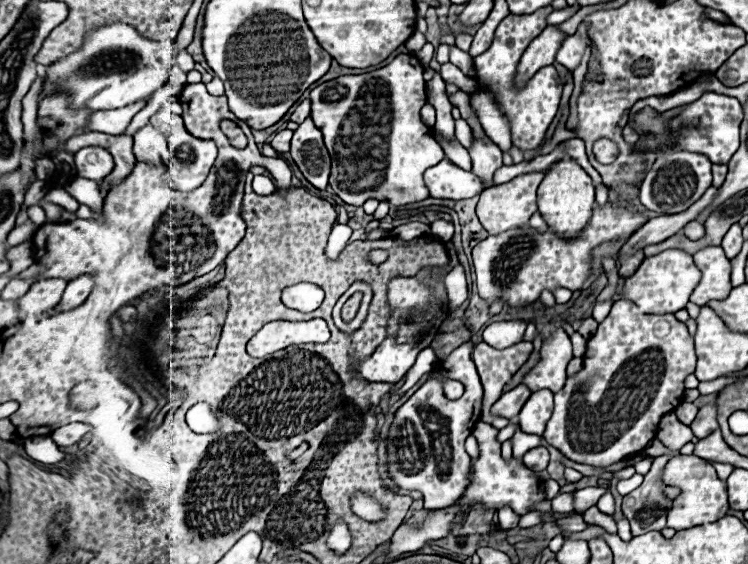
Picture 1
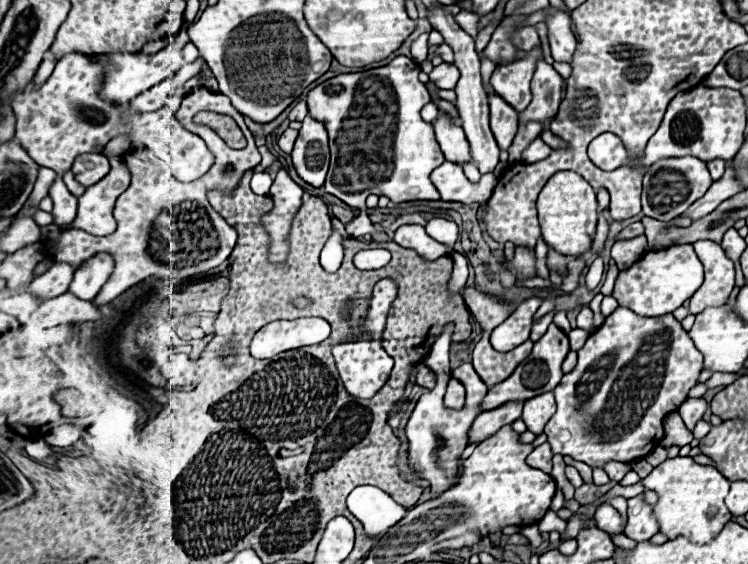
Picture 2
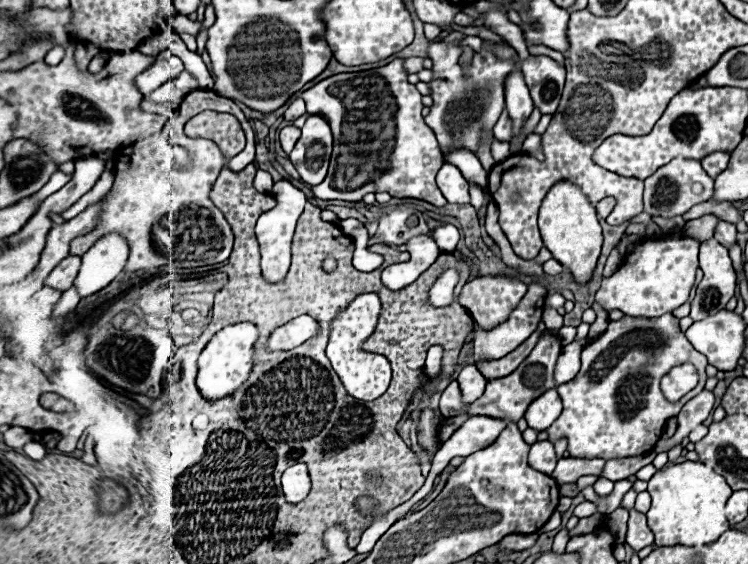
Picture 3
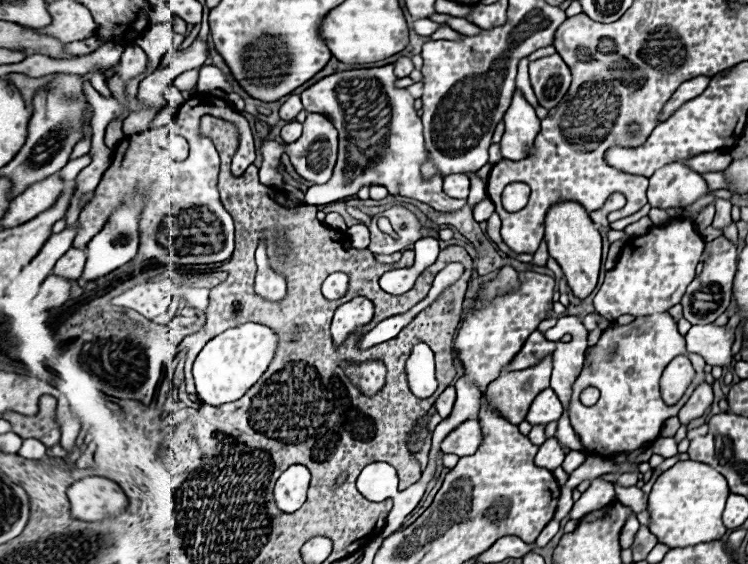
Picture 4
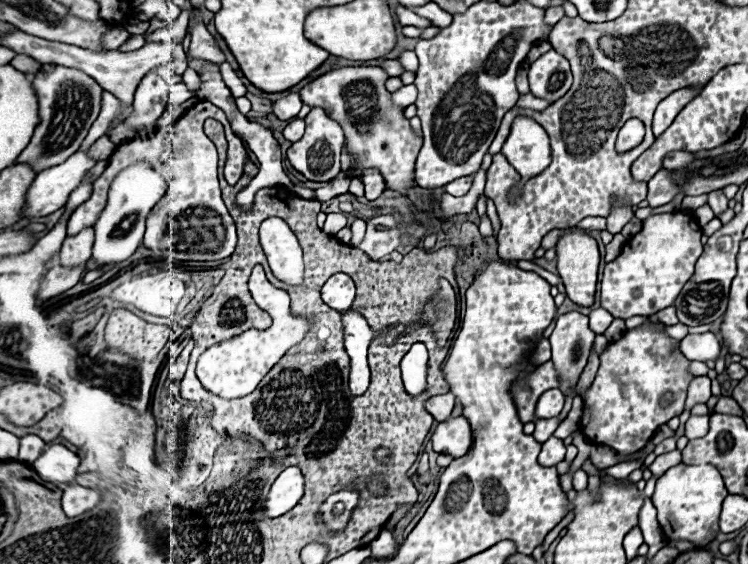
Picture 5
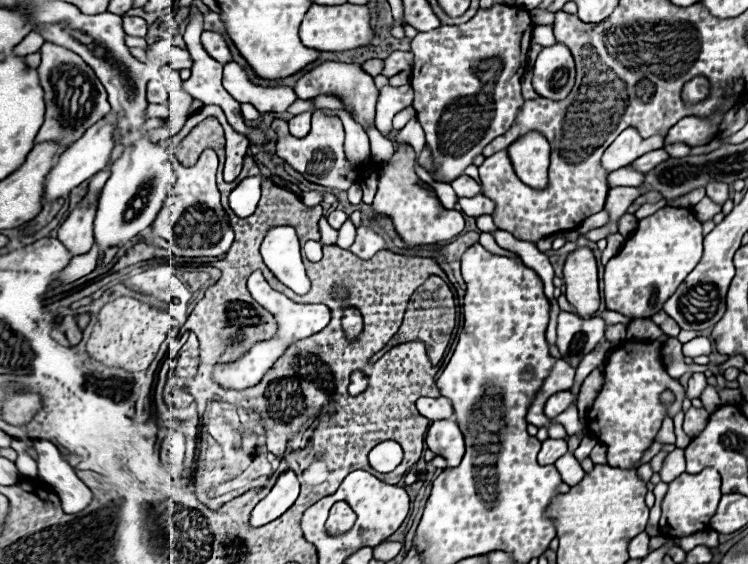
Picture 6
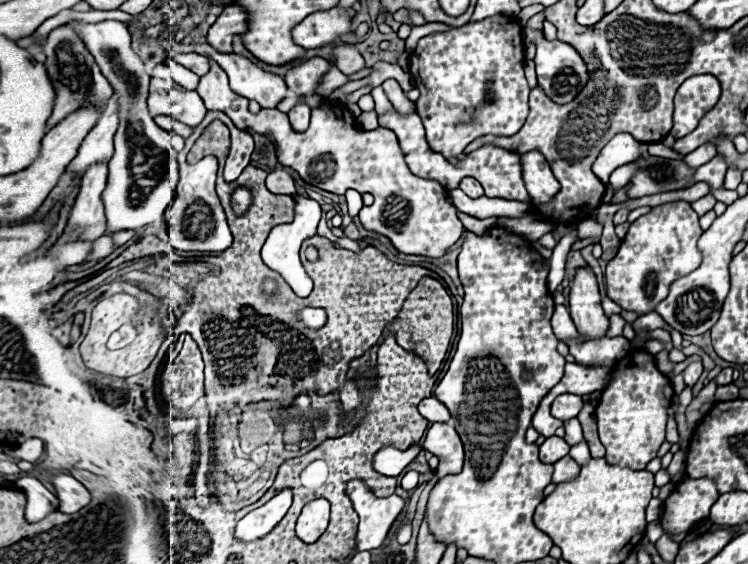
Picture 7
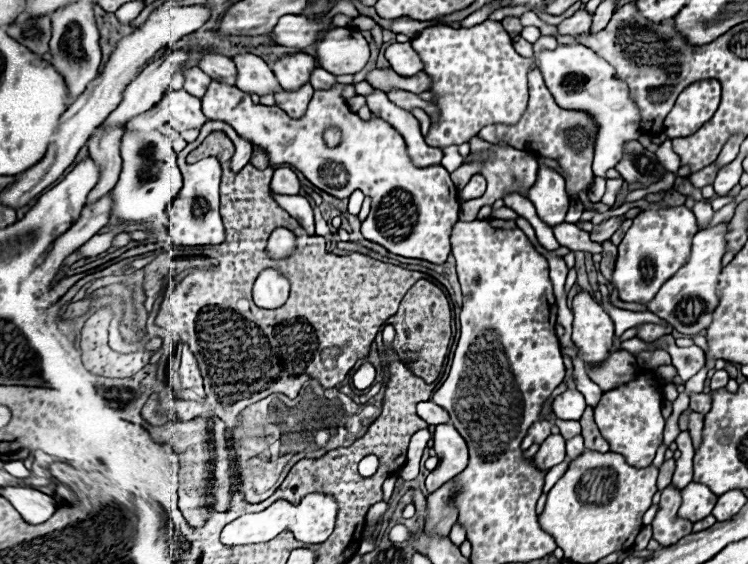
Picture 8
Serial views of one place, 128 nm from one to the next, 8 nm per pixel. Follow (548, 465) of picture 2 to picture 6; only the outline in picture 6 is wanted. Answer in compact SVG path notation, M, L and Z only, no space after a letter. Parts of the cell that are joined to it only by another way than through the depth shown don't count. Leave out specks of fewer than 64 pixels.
M548 438L542 442L542 450L538 452L538 464L542 466L548 466L548 464L554 464L560 456L564 456L568 450L566 450L566 440L564 438Z

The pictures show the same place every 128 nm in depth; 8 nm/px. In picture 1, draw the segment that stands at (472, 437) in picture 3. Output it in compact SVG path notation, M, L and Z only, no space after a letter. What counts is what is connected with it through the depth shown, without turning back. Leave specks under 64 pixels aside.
M518 384L514 390L506 392L500 396L500 400L490 408L492 416L502 416L502 418L514 418L518 416L522 404L526 404L526 400L530 398L530 390L524 384Z

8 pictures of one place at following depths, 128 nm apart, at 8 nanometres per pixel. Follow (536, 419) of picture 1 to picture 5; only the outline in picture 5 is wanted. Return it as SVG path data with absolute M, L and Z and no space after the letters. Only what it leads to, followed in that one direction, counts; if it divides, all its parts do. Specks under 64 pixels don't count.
M558 388L548 390L540 396L536 404L536 418L554 418L562 412L562 406L564 406L564 394Z

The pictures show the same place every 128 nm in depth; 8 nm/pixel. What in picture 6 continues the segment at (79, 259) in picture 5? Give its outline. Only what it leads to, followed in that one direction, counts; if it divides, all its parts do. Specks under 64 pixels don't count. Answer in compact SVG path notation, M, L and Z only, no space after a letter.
M78 202L78 206L68 214L68 218L58 228L58 240L70 250L72 256L86 254L94 244L92 226L96 216L96 206L98 204L82 206L82 202Z

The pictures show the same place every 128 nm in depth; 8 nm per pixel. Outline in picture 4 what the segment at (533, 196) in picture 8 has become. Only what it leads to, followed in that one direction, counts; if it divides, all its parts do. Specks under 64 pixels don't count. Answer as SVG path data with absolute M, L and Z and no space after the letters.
M520 92L514 94L508 112L504 114L506 132L500 140L502 158L524 160L534 154L534 140L540 132L540 120L534 108L524 100Z

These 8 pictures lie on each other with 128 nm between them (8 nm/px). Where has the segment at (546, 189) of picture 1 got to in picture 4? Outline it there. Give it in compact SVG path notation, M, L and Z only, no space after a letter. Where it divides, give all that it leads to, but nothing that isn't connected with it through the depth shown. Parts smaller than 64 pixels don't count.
M560 202L552 206L546 214L546 242L550 256L560 264L568 286L576 298L588 298L596 288L602 256L602 236L596 224L588 218L586 210L574 202Z

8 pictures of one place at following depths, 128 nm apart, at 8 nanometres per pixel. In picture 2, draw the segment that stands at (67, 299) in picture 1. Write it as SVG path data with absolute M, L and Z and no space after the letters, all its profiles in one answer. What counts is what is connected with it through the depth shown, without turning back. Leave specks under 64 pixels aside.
M110 254L92 256L74 272L74 280L68 292L72 292L80 300L92 300L110 278L112 268L114 268L114 256Z

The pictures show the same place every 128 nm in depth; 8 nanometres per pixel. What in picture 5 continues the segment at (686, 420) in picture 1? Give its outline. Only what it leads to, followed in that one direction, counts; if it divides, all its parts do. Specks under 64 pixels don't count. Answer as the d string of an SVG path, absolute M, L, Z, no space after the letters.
M696 376L688 386L688 398L686 398L686 410L690 410L698 402L708 402L710 398L710 378L708 376Z

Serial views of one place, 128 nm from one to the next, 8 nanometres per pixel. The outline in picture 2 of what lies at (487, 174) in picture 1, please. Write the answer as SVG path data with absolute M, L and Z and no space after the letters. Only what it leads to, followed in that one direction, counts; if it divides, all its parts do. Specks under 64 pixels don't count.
M434 4L428 8L428 20L432 24L434 30L438 30L446 44L454 50L454 66L460 70L460 80L456 84L456 108L460 112L460 118L462 118L462 128L466 132L466 138L470 142L470 152L472 152L472 162L478 166L480 174L488 174L488 172L494 172L496 164L498 164L498 144L490 132L490 126L488 126L488 94L484 92L484 86L482 86L482 80L480 80L480 60L478 60L478 54L476 54L476 48L474 48L474 38L470 38L454 20L454 14L450 14L448 10L444 10L444 6L440 4Z

